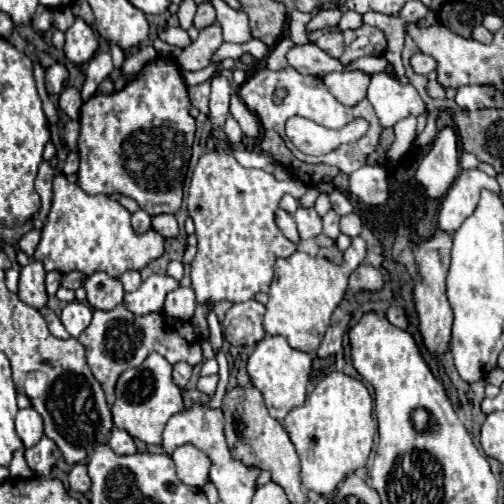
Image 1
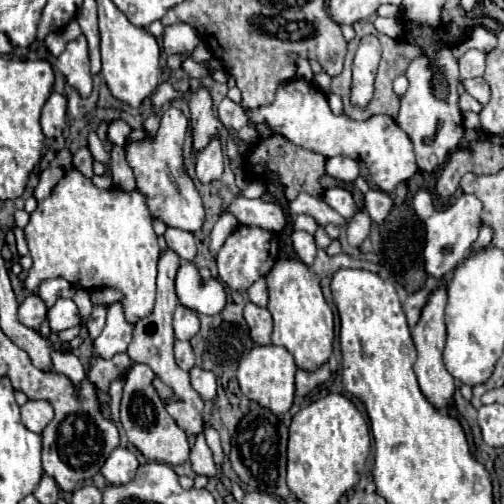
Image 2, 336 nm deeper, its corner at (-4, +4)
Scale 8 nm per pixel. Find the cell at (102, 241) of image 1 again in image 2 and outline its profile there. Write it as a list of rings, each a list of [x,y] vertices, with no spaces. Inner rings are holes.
[[[66,168],[60,182],[52,188],[52,194],[38,202],[38,208],[30,214],[30,222],[24,228],[30,256],[34,260],[28,278],[24,280],[30,292],[36,292],[40,282],[46,278],[62,276],[72,282],[74,288],[118,288],[124,294],[124,310],[128,322],[138,322],[148,316],[156,298],[156,262],[160,256],[158,238],[152,228],[152,216],[148,214],[144,196],[138,190],[124,192],[118,188],[96,188],[90,178],[80,174],[76,168]]]

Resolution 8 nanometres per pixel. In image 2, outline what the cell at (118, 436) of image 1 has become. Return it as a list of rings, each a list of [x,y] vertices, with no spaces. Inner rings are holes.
[[[118,446],[104,462],[102,476],[106,478],[108,484],[126,484],[134,478],[136,468],[138,468],[136,456],[128,448]]]

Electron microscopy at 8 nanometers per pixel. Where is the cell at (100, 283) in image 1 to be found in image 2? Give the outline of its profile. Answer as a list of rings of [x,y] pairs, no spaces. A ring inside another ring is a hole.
[[[94,304],[92,314],[90,314],[90,320],[88,320],[88,324],[86,324],[92,340],[96,340],[96,338],[100,336],[100,332],[104,330],[104,324],[106,324],[106,306]]]

